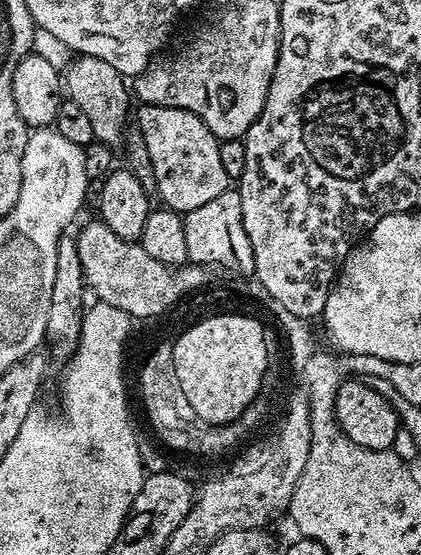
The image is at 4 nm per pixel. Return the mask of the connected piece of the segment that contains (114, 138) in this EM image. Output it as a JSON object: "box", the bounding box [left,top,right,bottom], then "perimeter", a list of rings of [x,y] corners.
{"box":[65,56,133,147],"perimeter":[[[76,56],[65,69],[65,93],[69,100],[81,107],[81,111],[85,111],[89,123],[93,126],[96,141],[112,147],[124,144],[125,134],[129,129],[127,112],[131,109],[133,97],[129,92],[128,82],[123,74],[117,71],[117,67],[109,67],[105,59]]]}

